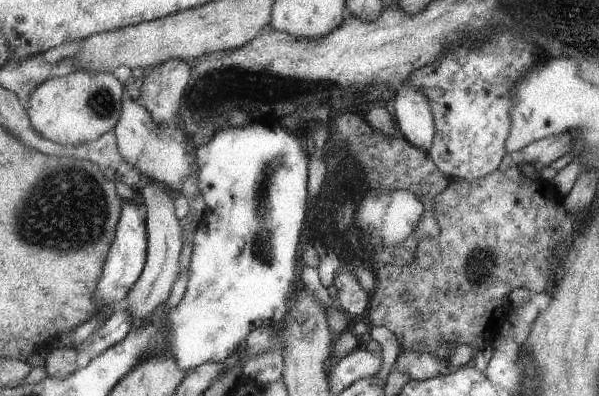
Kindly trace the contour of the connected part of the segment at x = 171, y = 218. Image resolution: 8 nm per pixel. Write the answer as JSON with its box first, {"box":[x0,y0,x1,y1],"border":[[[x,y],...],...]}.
{"box":[117,180,182,329],"border":[[[152,180],[145,181],[139,190],[144,200],[143,204],[146,206],[147,256],[139,280],[132,285],[130,292],[117,307],[117,310],[124,310],[124,313],[130,315],[132,329],[148,325],[148,321],[155,316],[156,309],[164,306],[170,296],[170,287],[178,273],[178,257],[180,257],[180,249],[182,249],[180,225],[174,215],[174,205],[172,205],[174,201],[168,197],[169,189],[160,181]]]}

